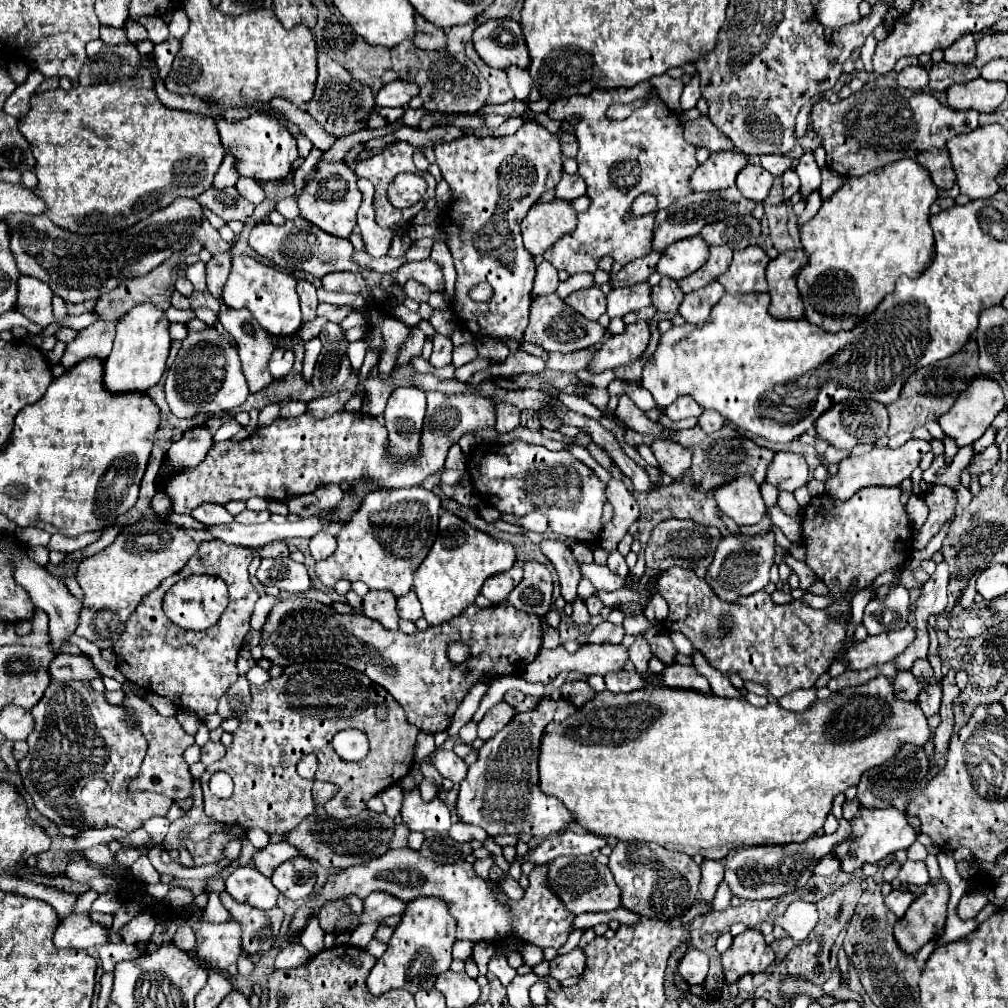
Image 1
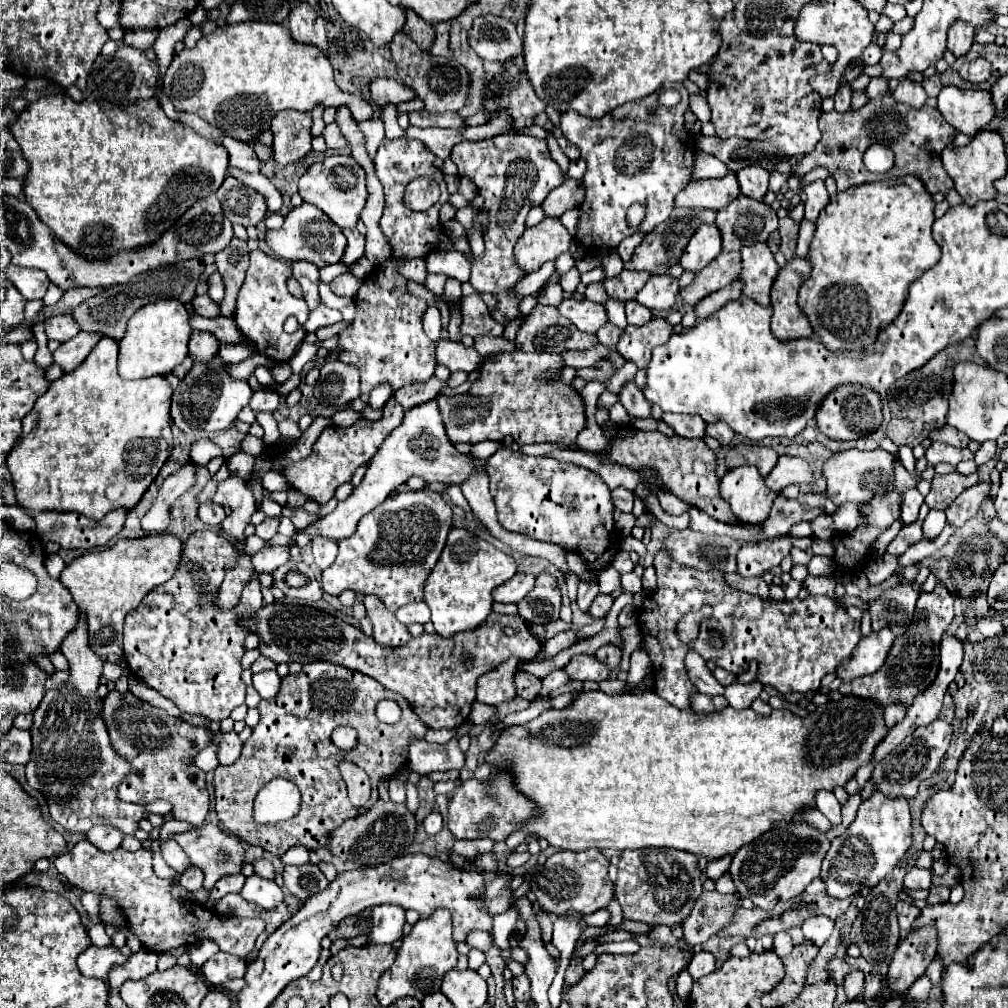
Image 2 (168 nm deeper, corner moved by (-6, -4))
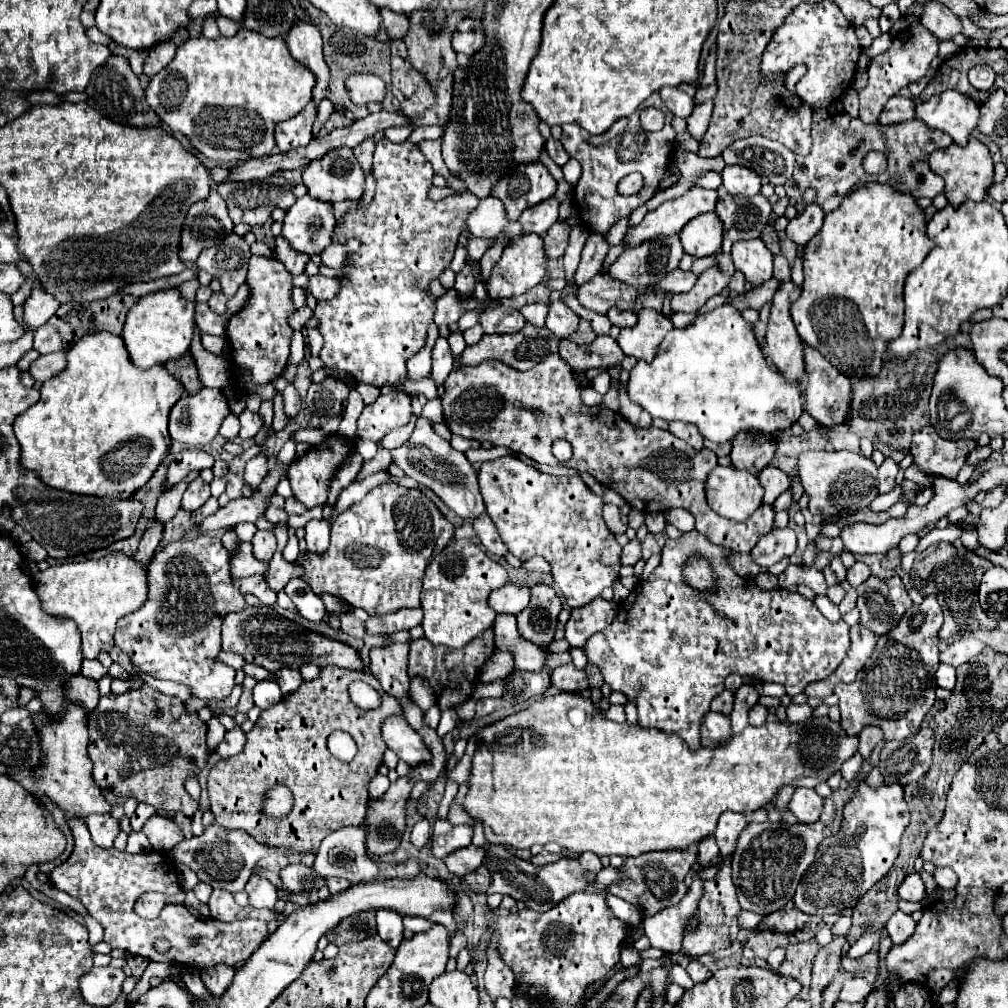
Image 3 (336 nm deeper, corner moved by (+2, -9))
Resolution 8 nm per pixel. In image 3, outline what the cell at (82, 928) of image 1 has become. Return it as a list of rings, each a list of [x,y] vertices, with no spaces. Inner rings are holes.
[[[92,966],[80,978],[80,992],[88,1004],[110,1006],[118,998],[124,980],[126,980],[124,970],[114,972],[110,966],[104,968]]]

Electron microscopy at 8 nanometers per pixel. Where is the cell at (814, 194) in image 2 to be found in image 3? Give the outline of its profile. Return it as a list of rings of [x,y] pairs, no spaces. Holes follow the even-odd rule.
[[[808,204],[804,212],[800,212],[796,218],[790,220],[786,234],[790,240],[794,240],[798,246],[806,246],[808,240],[822,228],[824,210],[818,204]]]

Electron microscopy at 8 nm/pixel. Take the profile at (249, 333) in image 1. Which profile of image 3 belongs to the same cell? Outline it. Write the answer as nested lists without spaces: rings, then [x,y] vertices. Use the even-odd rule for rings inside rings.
[[[242,412],[240,414],[240,438],[252,438],[262,428],[262,418],[258,412]]]

